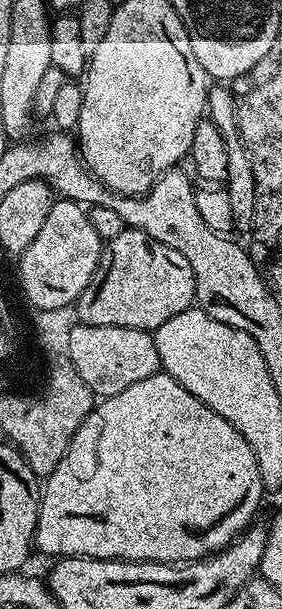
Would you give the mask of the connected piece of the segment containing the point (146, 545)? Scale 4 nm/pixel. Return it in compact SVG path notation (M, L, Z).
M158 372L154 376L146 376L146 380L138 380L138 384L130 384L126 392L118 392L109 398L100 398L93 405L92 411L82 420L78 432L74 432L72 443L68 446L66 456L58 460L58 468L47 475L40 495L40 511L36 525L35 549L44 554L56 554L62 558L116 558L119 562L196 562L210 554L235 542L249 526L253 525L256 509L260 506L260 497L265 497L264 481L258 468L258 460L246 444L242 432L230 424L230 420L222 420L214 408L202 404L198 396L194 396L178 380L166 373Z

